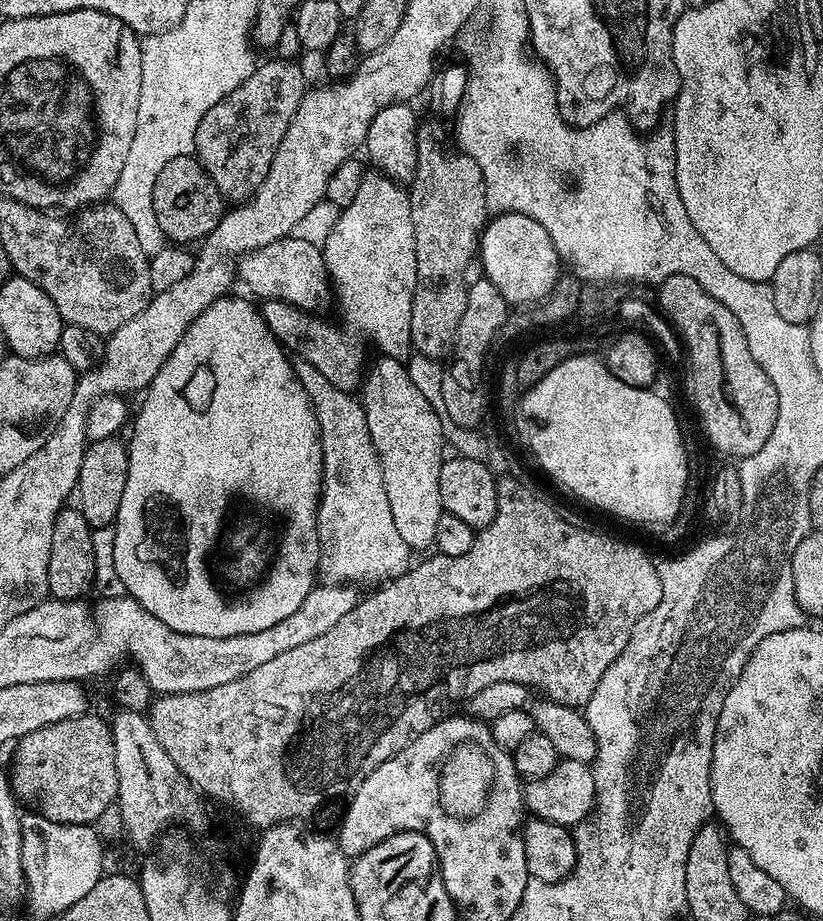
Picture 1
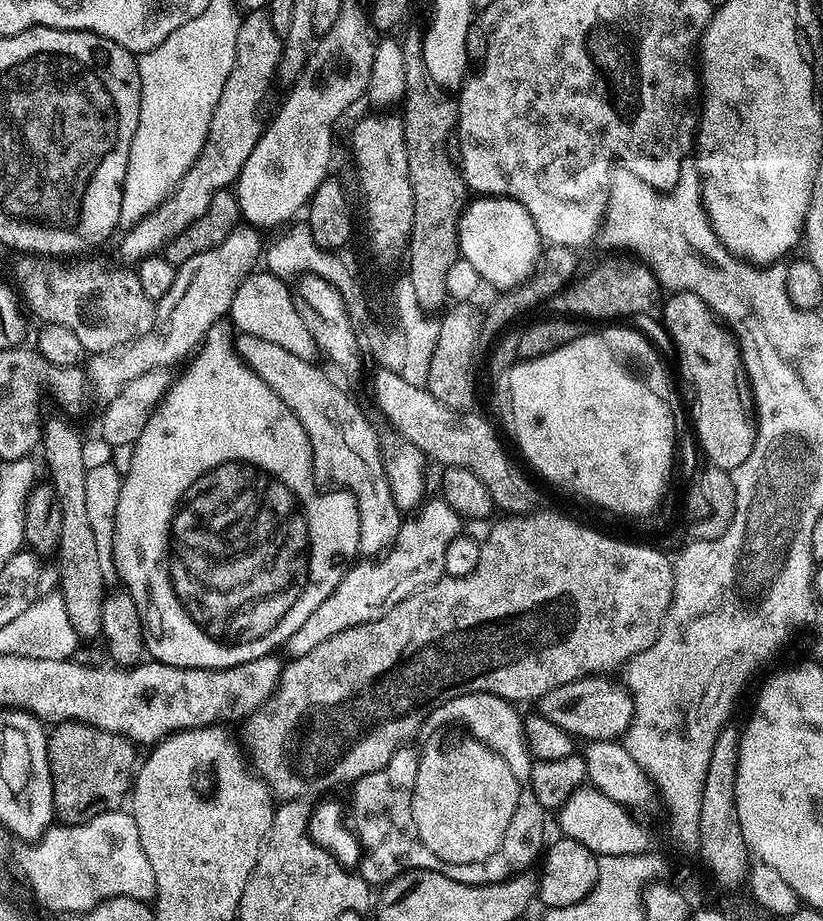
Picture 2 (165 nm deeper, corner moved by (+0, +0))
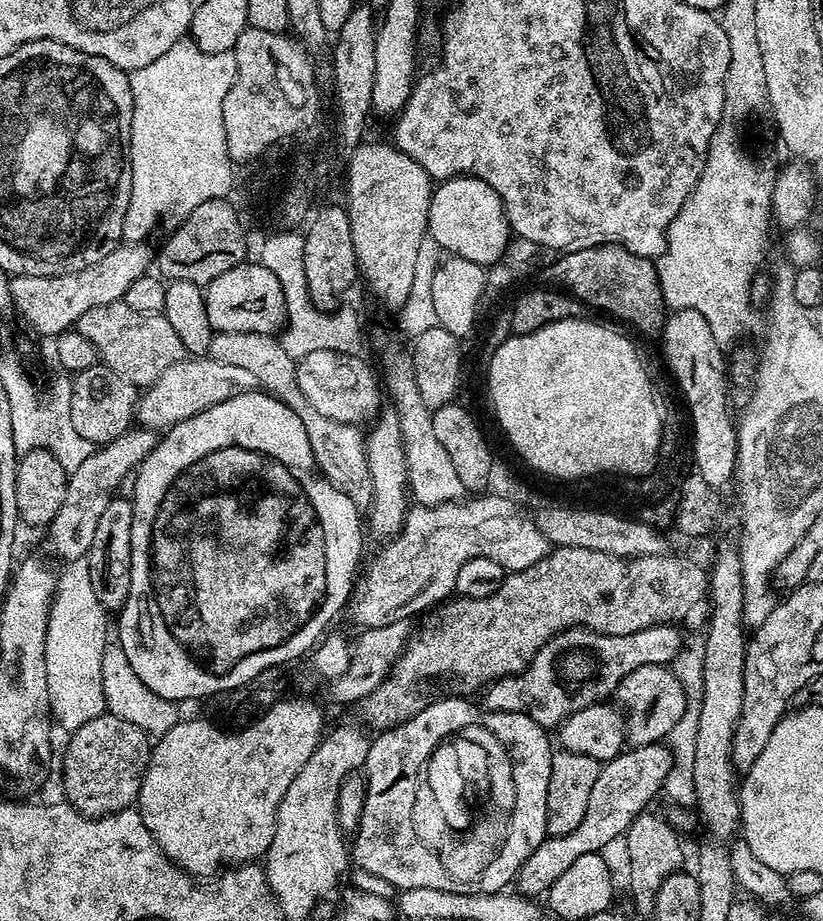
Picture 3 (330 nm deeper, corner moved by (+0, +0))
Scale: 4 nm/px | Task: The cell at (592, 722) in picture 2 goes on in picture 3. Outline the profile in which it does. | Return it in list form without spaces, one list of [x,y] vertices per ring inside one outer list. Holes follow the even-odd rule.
[[[662,664],[638,666],[638,670],[626,674],[615,690],[614,700],[622,709],[627,743],[634,748],[667,741],[670,730],[688,709],[688,699],[675,672]]]

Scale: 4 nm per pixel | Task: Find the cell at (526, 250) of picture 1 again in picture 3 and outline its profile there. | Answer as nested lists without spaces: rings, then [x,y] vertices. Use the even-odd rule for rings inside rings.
[[[454,176],[437,183],[428,211],[427,235],[432,236],[445,253],[491,266],[507,250],[510,239],[504,203],[490,186],[486,186],[486,182],[473,176]]]

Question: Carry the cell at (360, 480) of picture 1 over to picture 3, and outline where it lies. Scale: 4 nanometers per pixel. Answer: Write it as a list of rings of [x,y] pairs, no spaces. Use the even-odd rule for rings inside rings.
[[[218,332],[213,335],[207,355],[218,362],[248,369],[255,375],[263,391],[290,406],[290,410],[294,410],[294,414],[302,418],[302,426],[306,426],[306,438],[310,438],[310,450],[314,454],[320,475],[325,476],[338,491],[347,494],[356,503],[357,508],[371,508],[372,479],[365,433],[357,425],[339,424],[334,422],[334,418],[318,414],[318,410],[314,410],[314,406],[310,406],[310,402],[302,398],[302,390],[298,390],[296,381],[296,360],[286,352],[275,335]]]

